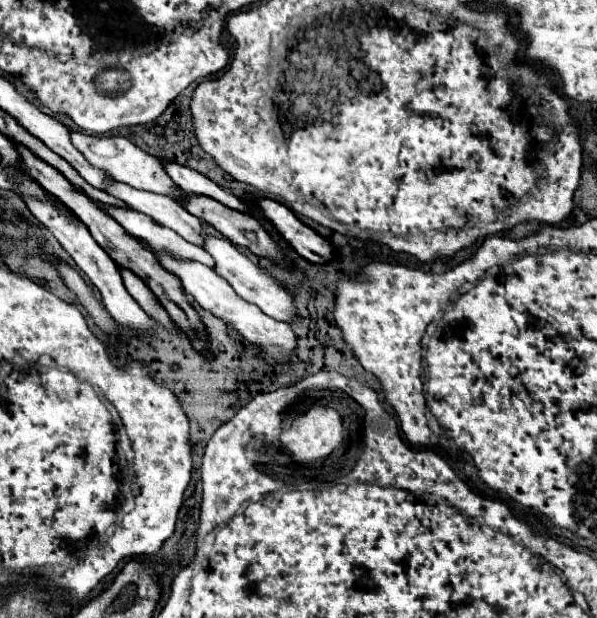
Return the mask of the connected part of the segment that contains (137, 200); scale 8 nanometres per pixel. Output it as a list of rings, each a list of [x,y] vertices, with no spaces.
[[[109,182],[107,192],[119,200],[123,200],[127,206],[131,206],[137,212],[143,212],[151,216],[155,222],[173,228],[181,238],[189,240],[191,244],[203,246],[205,244],[205,230],[203,220],[189,214],[183,206],[175,204],[173,200],[167,200],[167,196],[159,196],[153,192],[143,192],[137,188],[129,188],[123,182]]]

